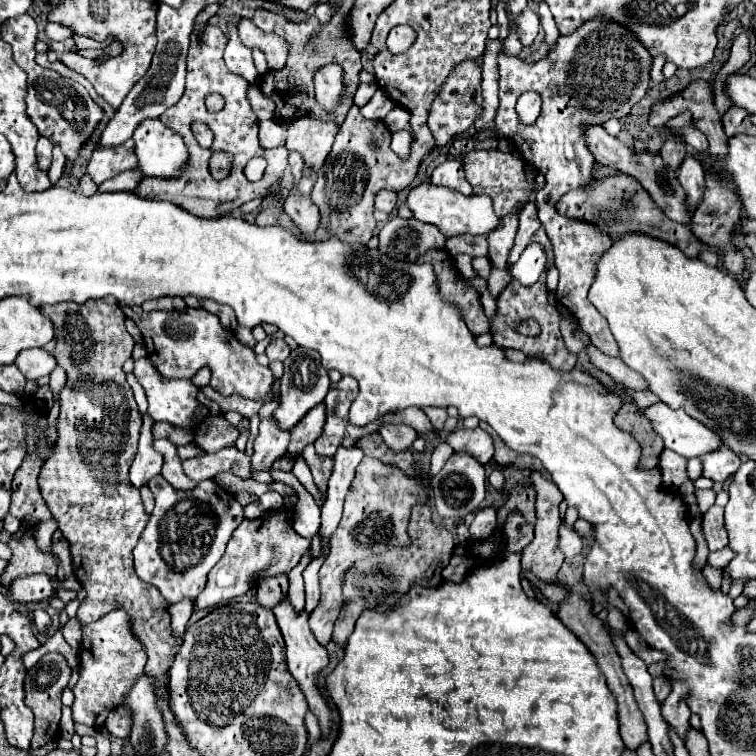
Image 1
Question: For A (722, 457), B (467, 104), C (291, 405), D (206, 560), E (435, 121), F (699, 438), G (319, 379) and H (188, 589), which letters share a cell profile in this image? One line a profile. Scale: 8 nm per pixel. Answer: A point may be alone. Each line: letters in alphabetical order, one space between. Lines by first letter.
A
B E
C G
D H
F

